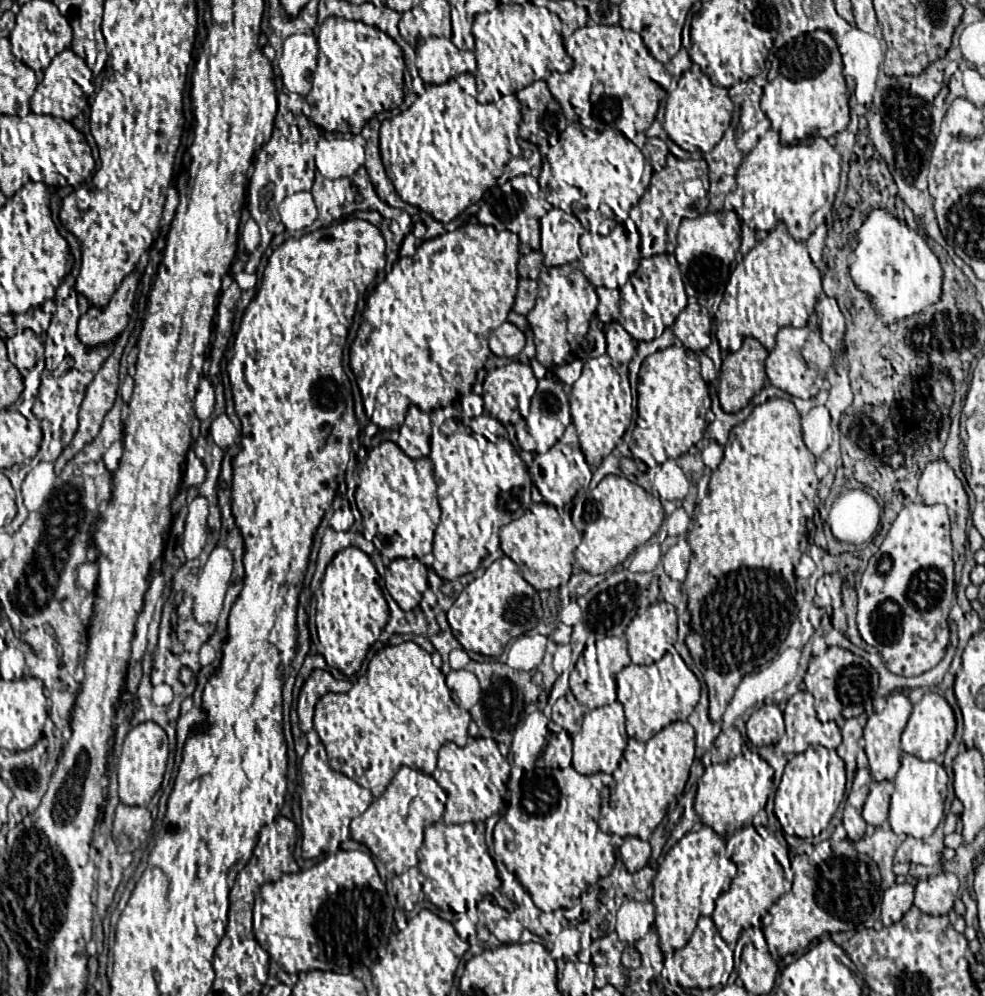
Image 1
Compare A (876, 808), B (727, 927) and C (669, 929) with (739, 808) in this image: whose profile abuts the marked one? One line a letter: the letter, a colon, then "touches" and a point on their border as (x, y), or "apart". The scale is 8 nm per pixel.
A: apart
B: touches (738, 829)
C: touches (714, 831)

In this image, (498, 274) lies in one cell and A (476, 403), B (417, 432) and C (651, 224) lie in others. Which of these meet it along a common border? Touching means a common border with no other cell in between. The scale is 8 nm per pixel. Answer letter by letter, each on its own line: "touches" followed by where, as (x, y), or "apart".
A: touches (464, 395)
B: touches (407, 411)
C: apart

